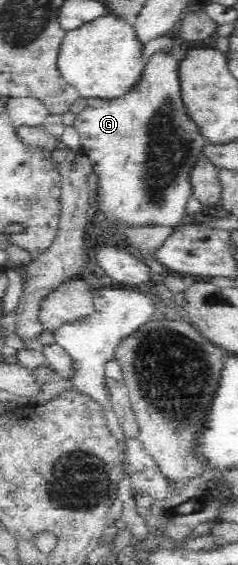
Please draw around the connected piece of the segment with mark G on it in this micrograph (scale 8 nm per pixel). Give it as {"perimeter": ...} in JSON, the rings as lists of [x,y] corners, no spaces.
{"perimeter":[[[156,53],[152,55],[144,69],[143,81],[132,89],[132,92],[120,97],[118,99],[96,99],[88,98],[87,105],[84,107],[82,113],[76,115],[76,121],[74,121],[74,128],[78,131],[81,147],[84,153],[90,158],[91,171],[96,173],[98,177],[98,191],[96,191],[96,207],[99,213],[104,215],[102,219],[102,225],[106,229],[116,229],[118,231],[118,223],[124,223],[126,227],[152,227],[153,225],[160,225],[160,227],[172,227],[174,230],[179,226],[182,226],[185,222],[191,220],[191,217],[186,213],[186,203],[188,199],[193,195],[192,184],[190,184],[190,175],[192,175],[192,169],[196,167],[199,157],[202,154],[202,149],[207,140],[204,134],[201,133],[200,127],[197,122],[190,117],[188,109],[184,106],[182,101],[183,95],[181,94],[181,82],[179,77],[179,66],[175,55]]]}

